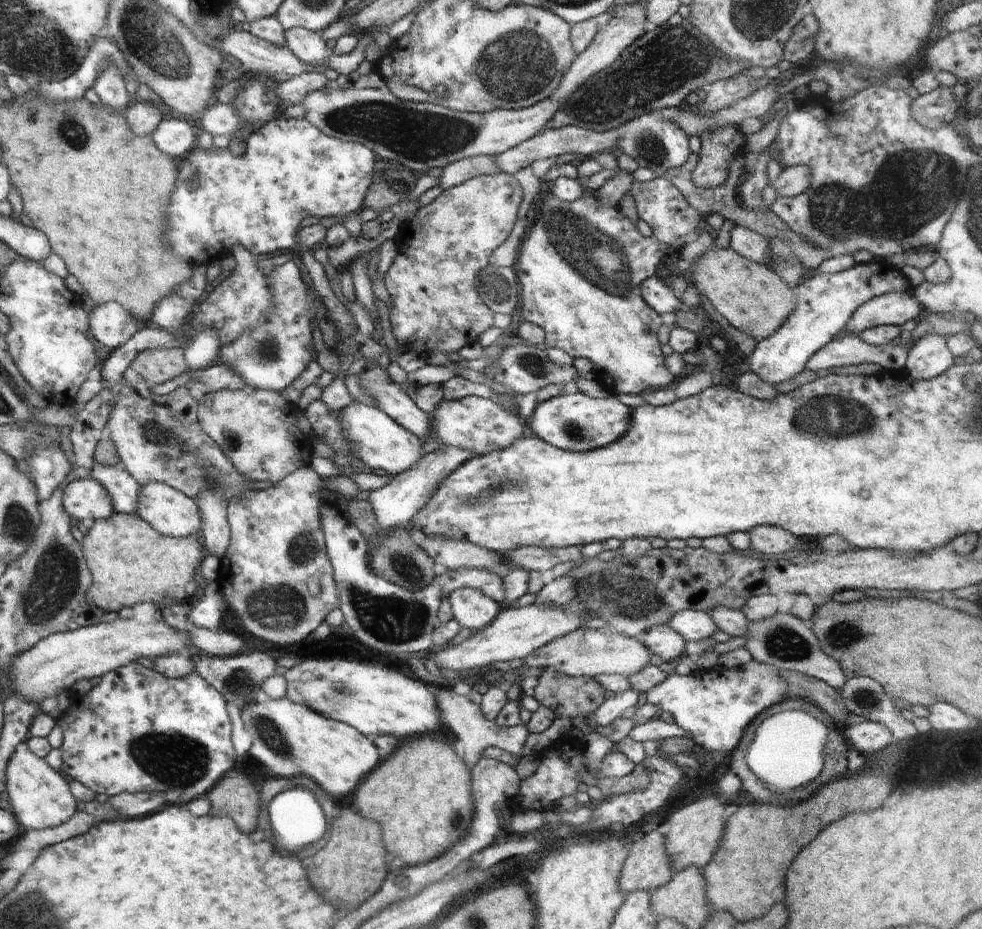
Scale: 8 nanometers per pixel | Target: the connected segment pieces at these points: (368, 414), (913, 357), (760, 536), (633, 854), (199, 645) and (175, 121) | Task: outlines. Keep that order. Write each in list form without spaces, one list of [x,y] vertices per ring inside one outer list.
[[[355,401],[341,413],[343,414],[343,430],[349,443],[352,442],[355,452],[369,468],[384,470],[387,474],[400,475],[402,472],[411,470],[423,458],[424,442],[399,426],[377,407]]]
[[[929,335],[918,340],[908,351],[904,370],[912,379],[930,381],[947,372],[954,365],[953,358],[945,346],[944,337]]]
[[[775,525],[756,526],[748,533],[752,541],[750,549],[759,555],[784,554],[798,542],[798,537]]]
[[[662,829],[652,832],[638,842],[630,842],[619,875],[622,893],[654,892],[672,878],[671,861],[665,852]]]
[[[191,626],[188,634],[199,654],[205,654],[208,657],[234,657],[241,655],[245,648],[242,637],[224,632],[221,629],[212,631]]]
[[[174,115],[163,119],[151,136],[162,153],[174,156],[179,162],[197,147],[198,139],[194,137],[192,128],[192,120]]]

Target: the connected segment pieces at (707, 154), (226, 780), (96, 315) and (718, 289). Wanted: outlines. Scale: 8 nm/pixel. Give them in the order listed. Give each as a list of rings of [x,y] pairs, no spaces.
[[[715,129],[712,133],[705,133],[698,135],[700,141],[702,141],[702,149],[698,154],[700,156],[700,161],[698,166],[692,174],[692,181],[696,187],[712,189],[717,186],[722,185],[728,177],[728,159],[732,158],[735,152],[742,152],[738,150],[736,142],[734,142],[734,135],[737,137],[740,134],[740,129]]]
[[[228,773],[208,792],[206,796],[214,816],[228,816],[242,832],[252,832],[256,828],[260,796],[238,773]]]
[[[116,302],[98,305],[92,312],[92,334],[102,347],[111,351],[118,346],[123,347],[138,328],[147,326],[150,326],[150,320],[138,321],[131,312]]]
[[[729,247],[709,249],[693,267],[693,283],[736,330],[756,340],[776,332],[796,309],[797,290],[789,287],[776,271],[736,255]]]

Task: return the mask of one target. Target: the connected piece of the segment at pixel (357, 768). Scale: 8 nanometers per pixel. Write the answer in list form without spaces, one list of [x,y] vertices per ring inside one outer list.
[[[287,696],[266,703],[250,703],[241,711],[246,731],[252,736],[252,754],[276,776],[308,776],[328,796],[354,794],[366,776],[378,766],[380,756],[371,739],[342,722],[322,717],[310,708],[293,704]]]

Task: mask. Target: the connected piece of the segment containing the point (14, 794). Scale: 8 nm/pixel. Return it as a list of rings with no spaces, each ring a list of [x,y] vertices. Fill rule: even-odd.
[[[22,742],[6,768],[6,794],[12,804],[13,816],[23,831],[58,827],[77,812],[77,801],[72,795],[69,779],[50,768],[43,758],[36,757]]]

